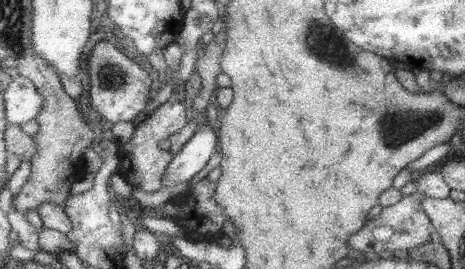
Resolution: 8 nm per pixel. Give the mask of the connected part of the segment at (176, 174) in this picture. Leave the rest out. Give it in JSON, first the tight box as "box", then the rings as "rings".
{"box":[162,121,218,186],"rings":[[[204,121],[193,138],[174,155],[172,163],[162,176],[164,186],[177,186],[199,174],[217,151],[218,132],[212,123]]]}

